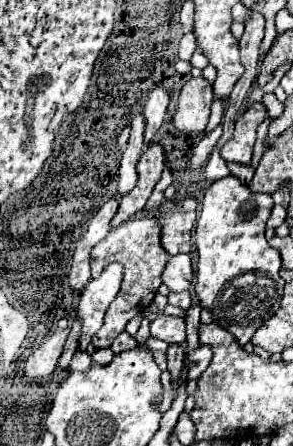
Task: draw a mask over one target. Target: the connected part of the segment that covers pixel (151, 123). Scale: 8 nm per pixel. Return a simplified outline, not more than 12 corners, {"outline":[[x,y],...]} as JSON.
{"outline":[[156,87],[144,105],[144,141],[160,129],[170,105],[164,87]]}

